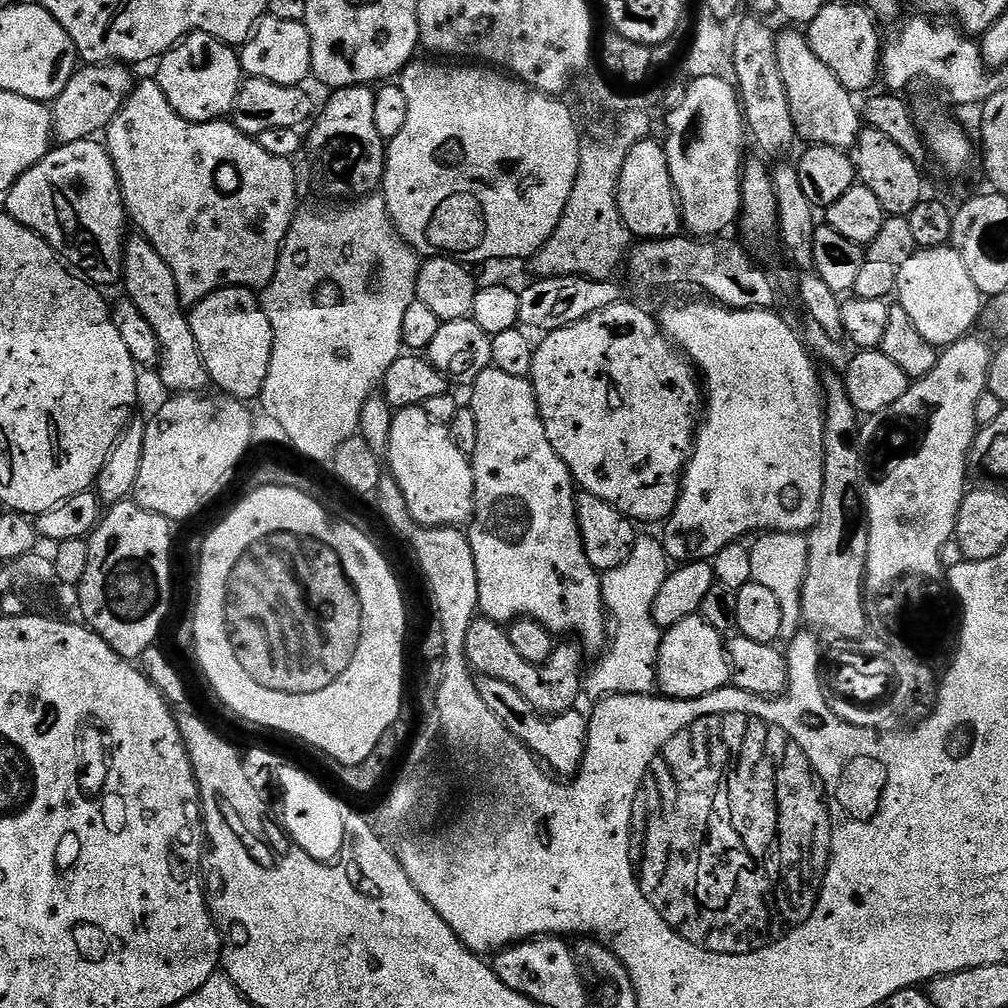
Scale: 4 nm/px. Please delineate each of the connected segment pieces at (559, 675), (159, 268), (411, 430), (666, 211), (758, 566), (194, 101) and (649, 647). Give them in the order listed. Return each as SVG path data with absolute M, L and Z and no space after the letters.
M477 618L472 621L470 630L466 634L466 646L464 654L473 673L498 678L506 682L506 686L514 686L526 702L535 708L540 714L559 714L575 709L576 699L582 696L582 672L580 676L580 652L579 647L568 648L564 652L564 664L559 664L556 658L539 666L526 662L522 654L510 642L507 631L493 620Z
M139 234L129 235L124 245L124 274L122 285L127 299L142 310L146 322L158 338L160 347L160 380L172 394L200 394L209 387L208 371L204 369L204 360L200 357L198 342L194 342L194 334L190 330L189 313L180 302L178 286L174 282L174 274L170 274L170 266L166 266L166 258L154 250L154 246L146 237Z
M423 407L402 408L393 415L386 468L404 495L402 503L417 525L429 530L448 530L451 524L467 525L476 506L472 461L454 446L449 425L434 422Z
M647 136L637 141L627 152L616 190L623 220L635 237L643 239L677 236L683 225L676 188L670 178L669 159L666 158L663 143L653 138Z
M769 532L750 548L750 570L755 583L766 586L782 606L780 640L791 642L802 628L802 594L808 584L808 538L797 532Z
M189 32L169 52L159 57L159 64L160 69L154 73L154 79L159 84L162 94L166 94L170 106L174 106L174 110L178 114L182 114L182 118L194 122L206 122L227 117L234 106L234 98L238 98L238 90L246 76L244 69L240 66L237 49L205 32Z
M642 534L637 537L626 562L601 575L603 602L614 621L614 643L599 657L601 660L597 662L596 669L589 676L587 673L587 695L589 692L595 698L646 696L657 687L656 659L660 654L663 631L652 619L652 612L669 573L670 561L663 541Z

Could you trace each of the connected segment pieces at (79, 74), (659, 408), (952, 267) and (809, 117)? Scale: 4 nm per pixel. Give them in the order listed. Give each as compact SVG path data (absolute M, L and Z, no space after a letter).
M120 62L85 63L77 67L70 82L66 82L66 90L62 90L62 94L58 94L58 98L51 105L53 137L60 144L69 144L103 133L114 114L118 114L118 110L123 106L124 99L132 92L132 72L131 67Z
M627 302L590 314L585 320L579 320L576 324L547 333L541 340L544 341L541 344L539 341L532 353L530 383L536 392L542 426L546 426L546 438L550 438L550 446L554 446L562 462L572 471L573 481L583 491L589 492L594 498L602 498L602 502L614 506L614 510L618 510L633 522L643 525L642 523L652 524L655 520L667 521L680 498L684 469L688 467L688 458L692 454L692 446L698 431L698 421L702 416L702 384L693 365L669 343L653 313L651 316L650 313L643 312L638 305Z
M921 248L904 264L899 265L896 274L896 296L898 306L906 310L914 330L922 339L944 350L965 339L980 316L980 291L966 270L966 262L956 253L955 248Z
M788 26L785 32L776 32L778 70L782 70L782 82L786 82L786 98L790 102L790 114L794 118L797 137L809 145L826 144L831 148L851 149L862 127L862 112L855 104L853 93L814 54L807 35Z

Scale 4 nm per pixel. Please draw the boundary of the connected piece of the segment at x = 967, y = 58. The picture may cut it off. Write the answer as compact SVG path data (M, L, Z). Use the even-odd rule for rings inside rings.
M912 14L909 20L903 20L899 21L900 28L894 29L889 36L887 33L882 44L882 84L884 80L885 86L888 87L885 89L904 90L900 88L914 83L915 80L929 80L930 83L937 84L954 103L972 104L975 100L985 101L1002 87L1002 80L996 77L999 75L989 74L986 71L984 60L980 57L979 43L971 35L965 34L951 23L937 22L923 14Z

